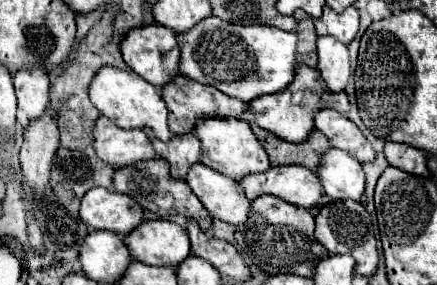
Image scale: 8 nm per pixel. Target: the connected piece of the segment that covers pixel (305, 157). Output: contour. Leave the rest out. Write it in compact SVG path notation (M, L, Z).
M250 123L254 135L258 137L258 141L264 145L270 163L274 167L278 165L302 165L310 171L316 171L320 165L322 155L326 153L326 149L330 149L330 141L318 133L318 129L314 129L308 137L308 141L304 141L304 145L294 145L288 143L276 135L272 135L270 131L258 127L256 123Z

